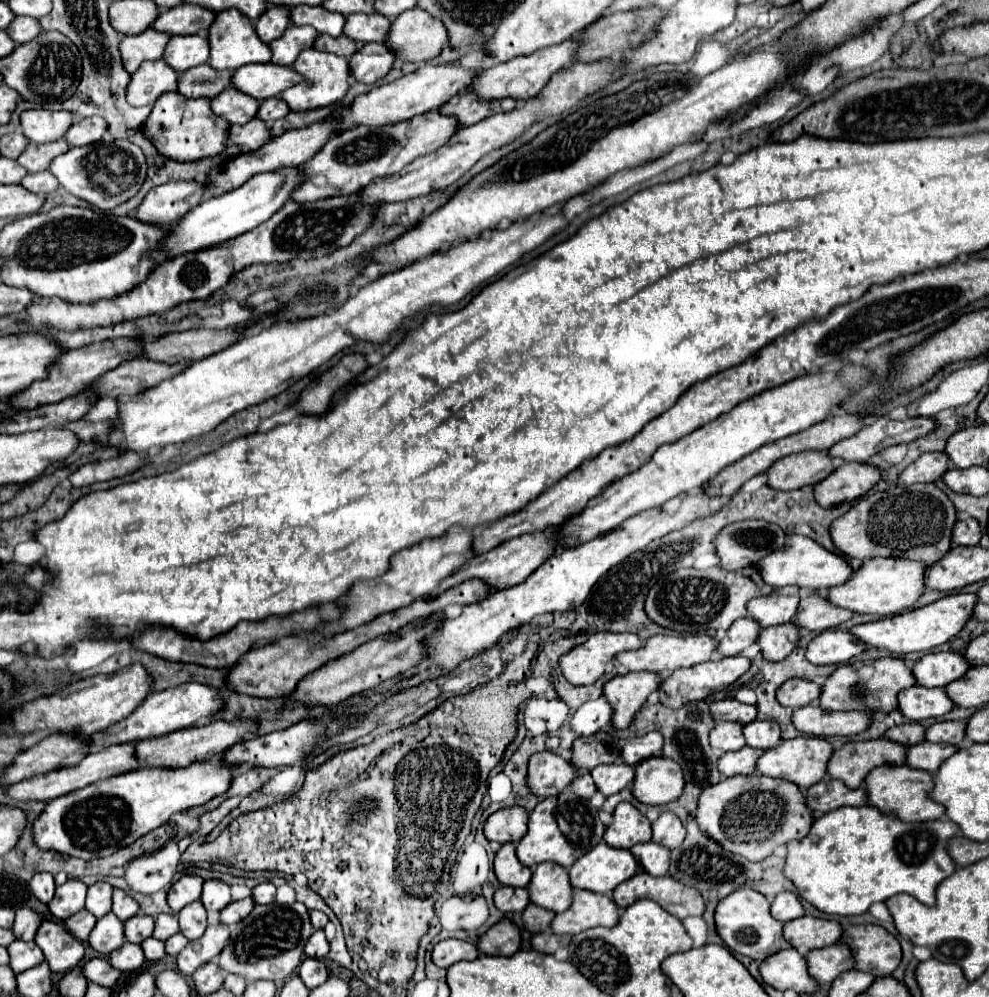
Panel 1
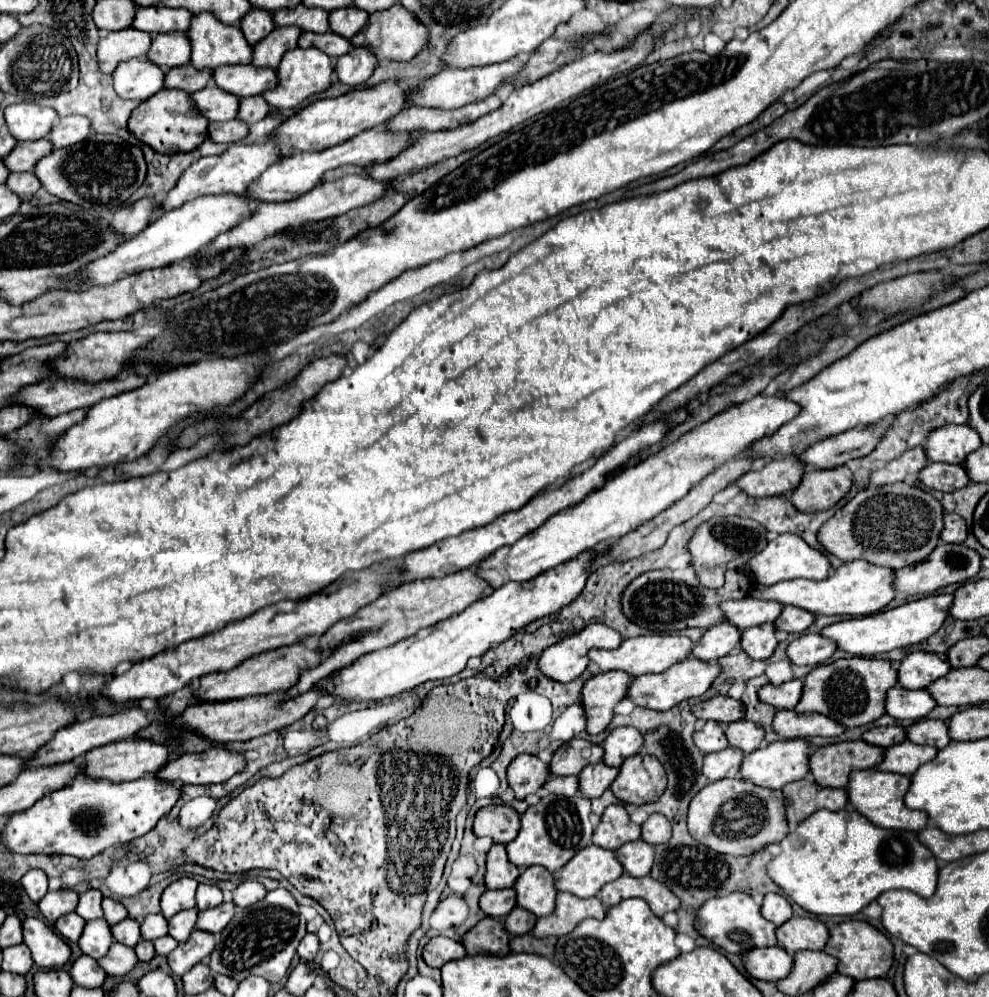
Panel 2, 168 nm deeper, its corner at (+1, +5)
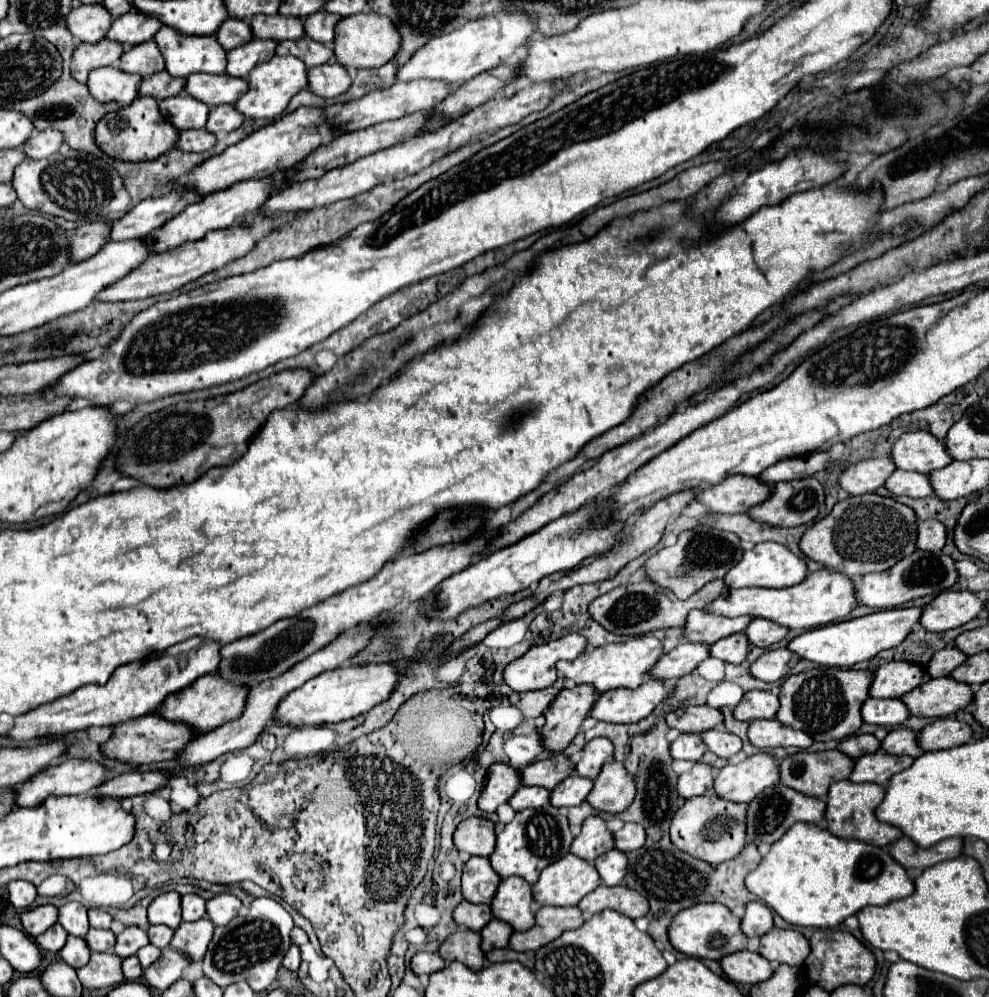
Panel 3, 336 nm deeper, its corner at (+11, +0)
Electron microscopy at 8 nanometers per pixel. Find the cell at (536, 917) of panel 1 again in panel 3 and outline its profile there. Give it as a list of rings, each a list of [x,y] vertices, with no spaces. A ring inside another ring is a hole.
[[[491,919],[489,925],[485,925],[485,929],[481,929],[481,949],[487,953],[495,947],[507,947],[511,933],[513,933],[511,925]]]

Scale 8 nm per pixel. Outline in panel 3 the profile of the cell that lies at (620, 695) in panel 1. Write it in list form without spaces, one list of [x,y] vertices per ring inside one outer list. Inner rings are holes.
[[[589,685],[563,689],[553,699],[553,705],[545,711],[545,725],[539,729],[543,747],[547,751],[561,753],[577,735],[577,729],[587,717],[595,699],[597,691]]]

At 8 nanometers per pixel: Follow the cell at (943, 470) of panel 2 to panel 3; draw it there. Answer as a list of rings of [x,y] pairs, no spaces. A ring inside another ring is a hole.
[[[893,471],[891,477],[885,481],[885,489],[897,497],[929,497],[933,495],[933,489],[929,485],[929,477],[923,473],[911,473],[911,471]]]

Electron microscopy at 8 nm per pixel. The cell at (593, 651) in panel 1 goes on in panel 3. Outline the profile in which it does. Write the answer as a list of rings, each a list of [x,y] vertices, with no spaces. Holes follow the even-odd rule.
[[[575,633],[565,635],[557,641],[549,641],[545,645],[535,645],[503,669],[503,679],[515,693],[545,689],[557,679],[555,663],[559,659],[575,659],[585,649],[585,637]]]

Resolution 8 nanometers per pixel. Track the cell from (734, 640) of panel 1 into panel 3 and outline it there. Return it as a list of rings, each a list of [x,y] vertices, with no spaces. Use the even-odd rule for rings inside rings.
[[[681,643],[653,665],[651,679],[659,681],[675,681],[687,673],[691,673],[703,659],[709,657],[709,647],[703,643]]]

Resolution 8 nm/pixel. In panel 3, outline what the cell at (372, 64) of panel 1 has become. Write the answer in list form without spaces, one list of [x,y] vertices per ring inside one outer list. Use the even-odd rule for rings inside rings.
[[[325,63],[309,69],[309,91],[323,99],[335,99],[345,93],[351,85],[347,69],[339,63]]]

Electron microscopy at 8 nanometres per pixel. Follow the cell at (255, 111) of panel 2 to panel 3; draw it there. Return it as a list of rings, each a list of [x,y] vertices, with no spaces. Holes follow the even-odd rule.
[[[219,105],[209,111],[205,129],[209,133],[221,133],[221,131],[229,133],[229,131],[239,129],[243,121],[245,121],[245,117],[241,117],[241,113],[237,113],[237,109],[233,105]]]

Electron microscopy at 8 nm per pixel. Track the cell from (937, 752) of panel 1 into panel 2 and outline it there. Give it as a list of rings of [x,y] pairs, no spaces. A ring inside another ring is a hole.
[[[905,740],[903,744],[893,744],[885,750],[885,760],[877,766],[885,772],[897,772],[897,774],[915,774],[919,766],[931,762],[937,756],[937,748],[915,744],[911,740]]]

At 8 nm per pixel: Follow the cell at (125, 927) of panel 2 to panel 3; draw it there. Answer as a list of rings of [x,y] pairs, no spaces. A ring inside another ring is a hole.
[[[89,929],[85,935],[85,941],[91,951],[111,951],[115,945],[115,935],[103,929]]]

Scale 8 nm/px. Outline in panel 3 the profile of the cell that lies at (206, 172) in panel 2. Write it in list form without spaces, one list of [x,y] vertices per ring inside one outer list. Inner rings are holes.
[[[185,187],[171,189],[163,197],[149,197],[111,223],[109,241],[143,239],[147,233],[159,229],[165,221],[169,221],[169,217],[175,217],[181,209],[199,199],[201,197],[195,191],[189,191]]]

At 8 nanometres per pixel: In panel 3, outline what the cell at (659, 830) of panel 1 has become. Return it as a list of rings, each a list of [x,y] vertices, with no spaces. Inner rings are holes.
[[[625,823],[623,829],[613,833],[613,839],[615,839],[615,847],[619,851],[629,853],[629,851],[639,849],[645,843],[645,829],[635,823]]]

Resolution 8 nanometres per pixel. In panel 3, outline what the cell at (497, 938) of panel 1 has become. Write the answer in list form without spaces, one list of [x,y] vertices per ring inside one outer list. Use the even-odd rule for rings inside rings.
[[[461,929],[453,935],[449,935],[441,947],[439,947],[439,955],[445,961],[459,961],[463,965],[467,965],[469,969],[477,971],[485,965],[485,953],[481,951],[481,935],[471,931],[471,929]]]

